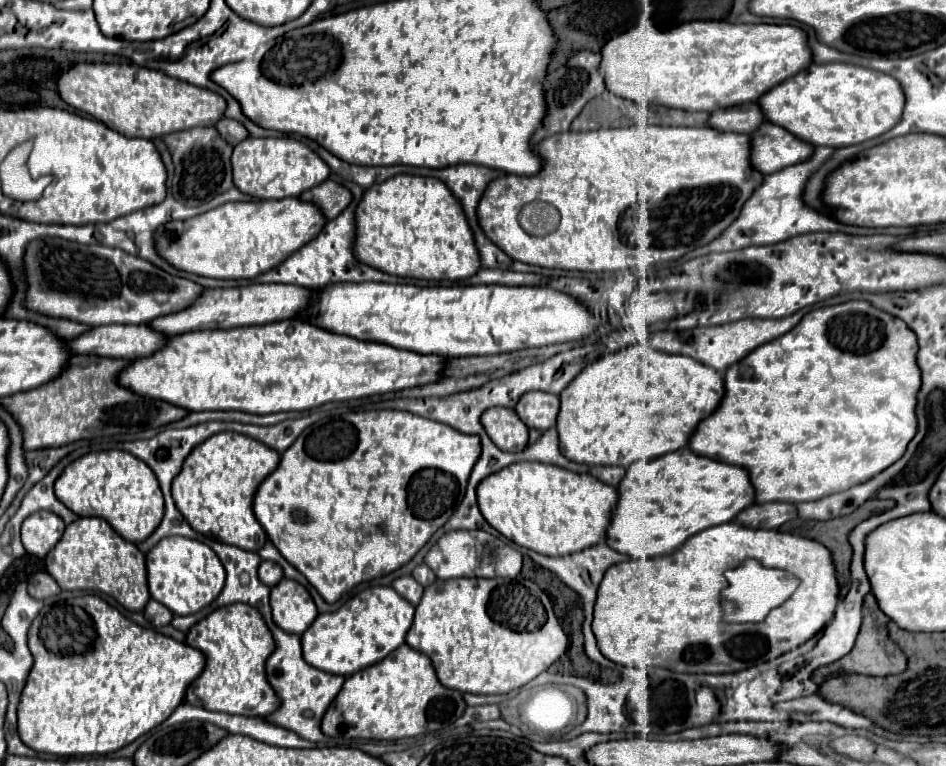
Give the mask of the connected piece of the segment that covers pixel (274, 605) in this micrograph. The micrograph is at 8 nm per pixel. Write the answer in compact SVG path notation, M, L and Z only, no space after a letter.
M283 578L271 588L271 614L279 628L301 636L317 616L317 608L299 582Z

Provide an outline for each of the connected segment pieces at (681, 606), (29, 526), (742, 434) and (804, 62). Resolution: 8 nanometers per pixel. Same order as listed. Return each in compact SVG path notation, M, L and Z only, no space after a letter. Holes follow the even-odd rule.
M727 522L703 530L701 534L695 534L677 552L673 552L673 556L669 554L669 556L657 556L647 560L625 560L617 566L611 566L605 572L605 578L601 580L601 586L597 590L591 628L597 638L597 646L601 654L615 664L637 666L637 668L659 666L659 668L689 672L689 674L725 674L725 672L739 672L749 666L773 660L801 646L833 618L835 604L837 604L835 568L831 562L831 552L823 544L787 532L761 530L761 528L755 530L755 528L745 528L737 522ZM745 560L759 560L761 566L765 568L785 570L799 580L799 586L791 594L791 598L785 600L785 604L771 610L763 622L757 624L725 622L723 606L721 606L725 572L737 568Z
M33 512L21 526L21 540L29 554L45 558L45 554L59 542L65 530L63 520L53 512Z
M849 300L845 304L837 306L823 306L815 308L809 314L801 318L801 322L783 334L781 338L775 338L773 342L767 342L765 346L759 346L751 354L747 354L741 362L729 366L727 374L727 388L725 396L721 400L721 406L705 420L697 424L695 434L689 440L689 448L693 448L697 454L719 460L719 462L729 462L737 464L741 468L747 468L753 488L755 488L755 502L765 504L765 502L809 502L809 500L819 500L829 494L843 492L855 484L861 484L893 462L897 462L911 438L917 432L917 418L915 418L915 404L917 404L917 390L921 386L921 370L917 366L917 338L915 334L907 328L907 324L883 310L877 310L865 300Z
M695 20L683 22L665 32L645 32L643 26L635 26L617 38L613 36L601 48L601 72L605 86L619 98L633 100L637 104L647 102L663 104L679 110L713 112L717 108L729 108L743 102L755 102L761 94L781 84L785 78L795 76L811 64L811 50L807 36L801 28L789 24L731 24L721 20Z

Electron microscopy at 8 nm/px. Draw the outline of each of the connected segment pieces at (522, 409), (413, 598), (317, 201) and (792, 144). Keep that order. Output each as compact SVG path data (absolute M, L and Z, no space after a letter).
M527 392L525 396L519 398L515 412L523 424L527 424L529 428L541 426L537 430L543 432L555 426L559 412L559 396L549 392Z
M399 576L399 578L395 578L393 580L393 588L395 588L395 592L399 596L403 596L413 606L417 606L421 596L423 596L423 586L413 576Z
M325 180L319 186L311 188L311 194L311 202L321 210L325 220L331 220L337 214L341 214L341 210L351 202L351 192L335 184L333 180Z
M765 122L751 136L751 166L761 174L773 174L793 162L805 162L813 146L795 138L785 128Z

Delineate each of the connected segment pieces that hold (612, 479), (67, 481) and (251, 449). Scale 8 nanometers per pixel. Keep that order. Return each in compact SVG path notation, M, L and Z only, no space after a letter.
M591 466L589 472L591 472L591 476L599 478L601 482L605 482L609 486L617 486L625 474L625 468L621 468L621 466Z
M123 450L89 452L73 460L55 482L55 496L77 516L99 516L125 540L137 544L149 538L163 518L163 494L145 462Z
M219 432L191 450L171 484L171 494L177 510L195 532L257 552L267 536L253 514L251 502L257 486L277 468L277 464L279 454L255 438L237 432Z

